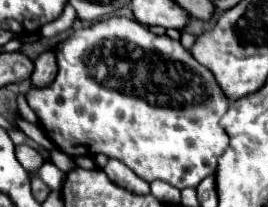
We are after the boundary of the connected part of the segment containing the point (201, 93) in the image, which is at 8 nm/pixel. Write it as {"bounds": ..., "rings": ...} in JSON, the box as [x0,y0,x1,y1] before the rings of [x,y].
{"bounds":[26,16,230,190],"rings":[[[112,16],[112,18],[106,18],[106,20],[100,20],[88,28],[80,28],[76,30],[70,38],[66,38],[64,42],[60,42],[56,46],[56,58],[58,58],[58,74],[56,74],[56,80],[46,86],[46,88],[36,88],[36,86],[30,86],[28,94],[26,94],[26,100],[28,100],[28,106],[34,110],[34,114],[38,116],[38,124],[40,128],[44,130],[44,134],[52,140],[52,144],[68,154],[70,158],[76,158],[76,156],[86,156],[86,152],[90,156],[96,156],[96,154],[106,154],[108,158],[116,158],[120,162],[124,162],[136,176],[140,176],[142,180],[146,182],[154,182],[154,180],[162,180],[162,182],[168,182],[170,186],[178,188],[178,190],[184,190],[188,186],[196,188],[206,176],[214,174],[216,170],[216,162],[218,158],[224,154],[224,150],[228,148],[228,138],[220,126],[220,118],[224,116],[224,112],[228,110],[230,102],[228,98],[224,98],[220,86],[216,86],[216,80],[212,78],[210,70],[206,70],[204,66],[200,66],[188,50],[182,48],[180,42],[168,38],[168,36],[156,36],[152,34],[146,26],[142,26],[140,22],[136,20],[128,20],[128,18],[118,18],[118,16]]]}

